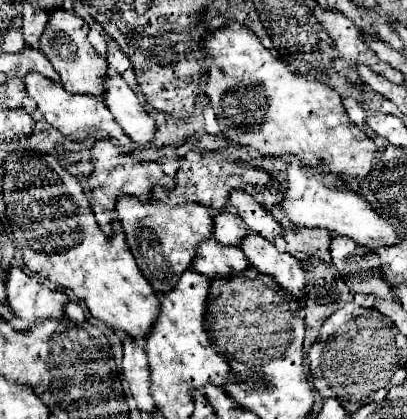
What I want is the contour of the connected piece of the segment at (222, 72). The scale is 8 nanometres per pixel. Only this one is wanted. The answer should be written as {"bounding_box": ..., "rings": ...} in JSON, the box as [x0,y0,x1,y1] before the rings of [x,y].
{"bounding_box":[204,21,378,183],"rings":[[[234,21],[208,35],[204,55],[210,65],[204,91],[228,141],[252,147],[264,157],[294,155],[306,167],[322,165],[324,173],[332,173],[344,183],[362,183],[368,177],[378,147],[348,119],[342,97],[334,89],[306,75],[290,73],[286,63],[272,57],[250,29]]]}

